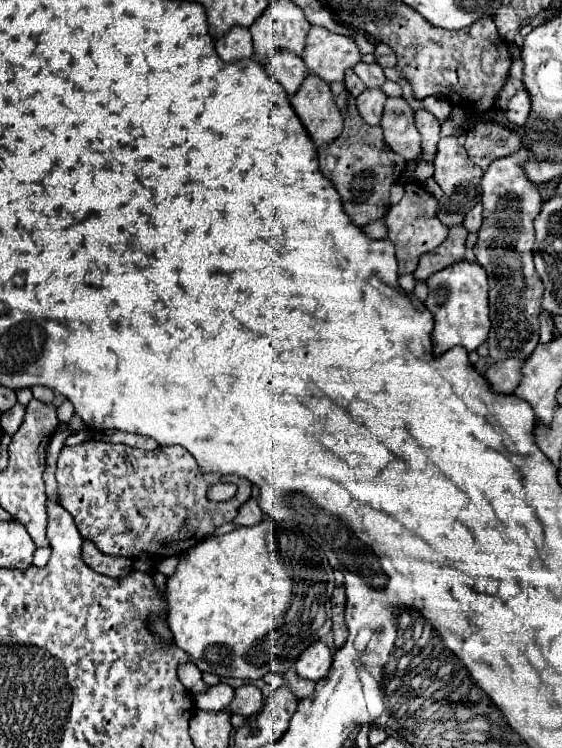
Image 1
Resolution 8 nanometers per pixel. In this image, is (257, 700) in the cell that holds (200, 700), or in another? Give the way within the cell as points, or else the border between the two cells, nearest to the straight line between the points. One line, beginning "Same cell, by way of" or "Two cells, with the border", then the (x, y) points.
Two cells, with the border (224, 710), (224, 708), (227, 707), (227, 705), (229, 705), (229, 703), (231, 703), (231, 701), (233, 700), (234, 689)

